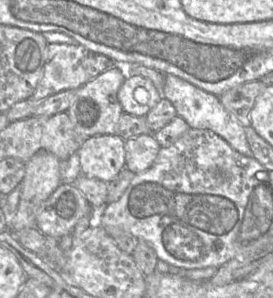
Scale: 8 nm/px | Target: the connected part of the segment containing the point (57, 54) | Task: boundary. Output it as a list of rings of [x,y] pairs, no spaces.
[[[50,43],[46,48],[46,61],[43,77],[35,92],[29,98],[42,101],[45,98],[64,90],[77,90],[88,81],[113,66],[114,61],[102,54],[90,52],[80,44]]]

